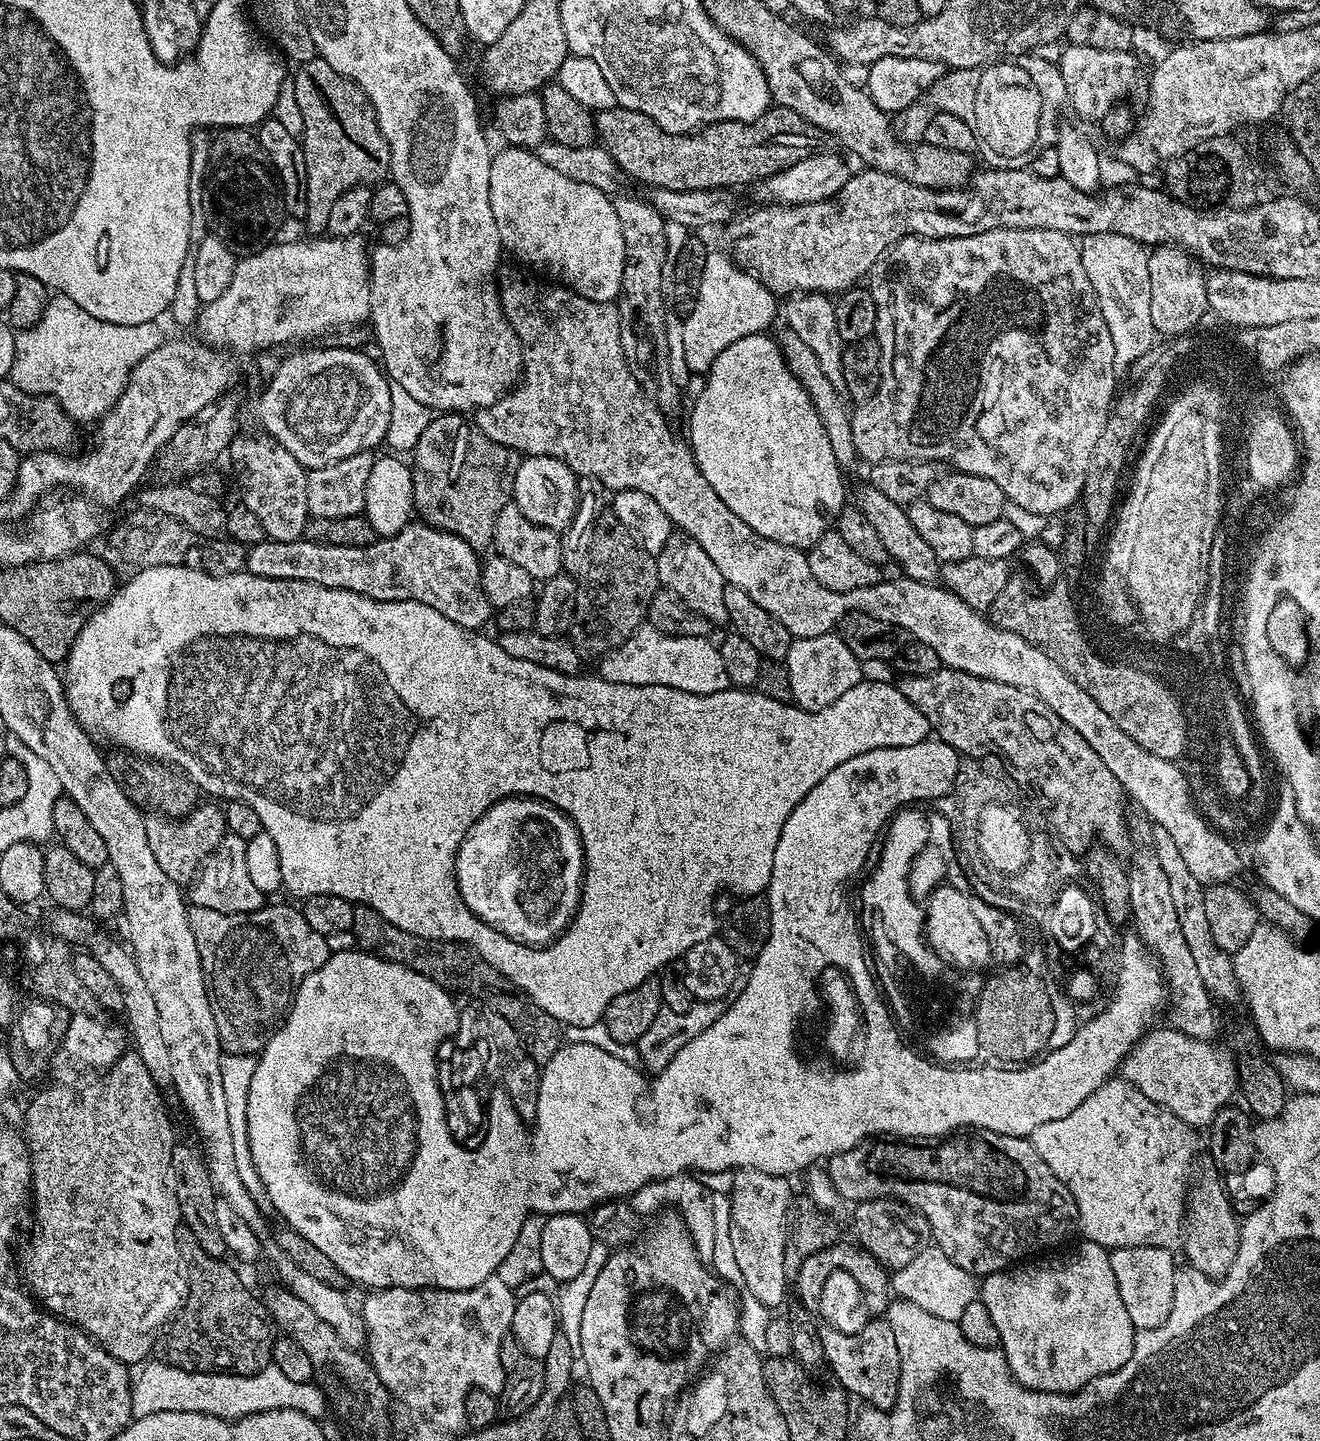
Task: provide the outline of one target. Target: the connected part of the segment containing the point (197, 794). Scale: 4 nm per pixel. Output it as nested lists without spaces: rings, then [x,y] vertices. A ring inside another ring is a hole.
[[[112,750],[112,753],[109,751],[106,759],[114,782],[122,786],[122,794],[126,794],[130,802],[141,810],[166,816],[169,820],[181,820],[182,817],[189,816],[196,805],[201,803],[201,789],[196,787],[190,777],[167,764],[123,750]]]

